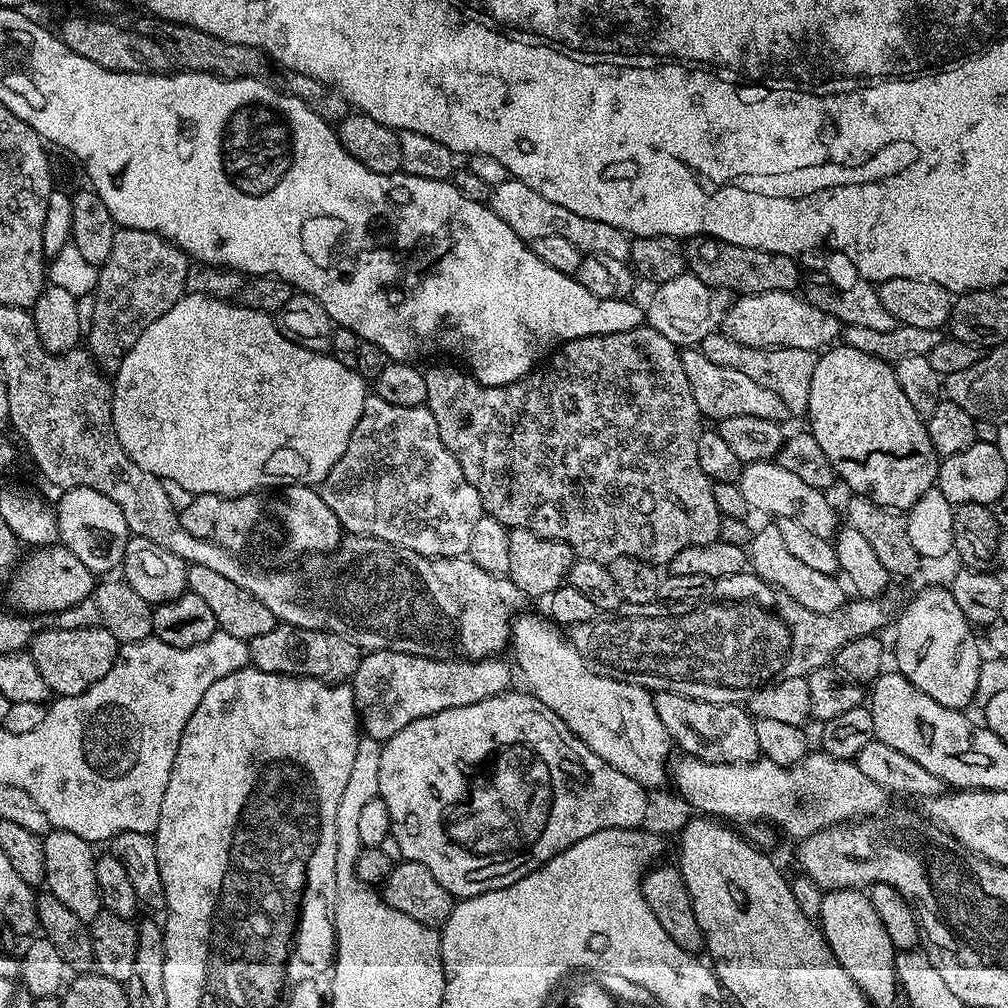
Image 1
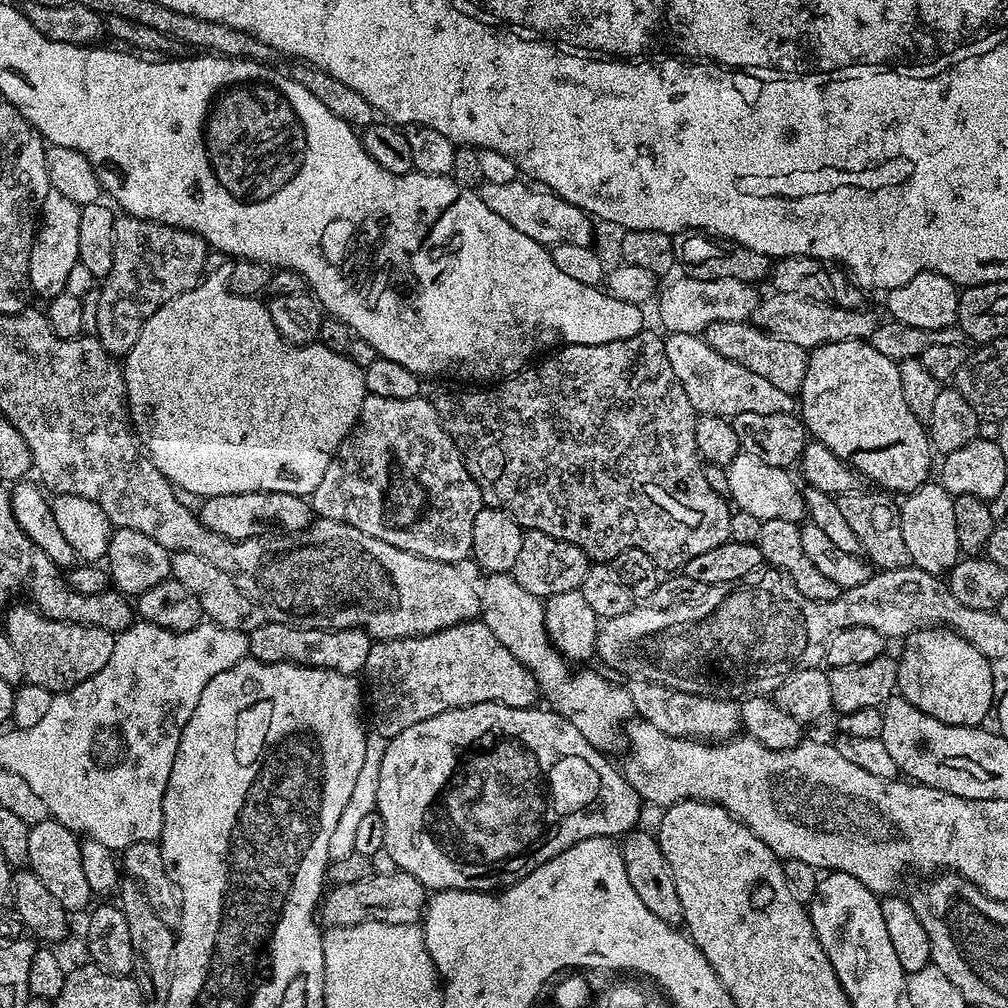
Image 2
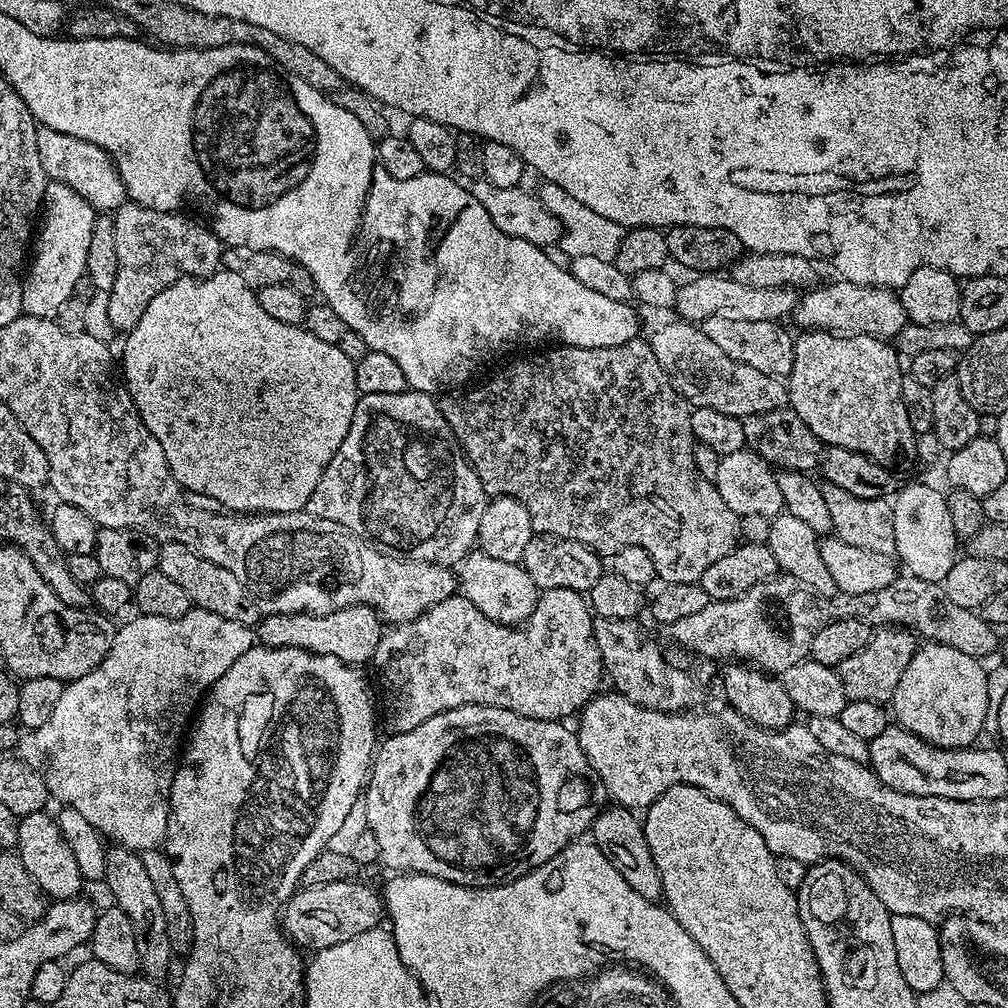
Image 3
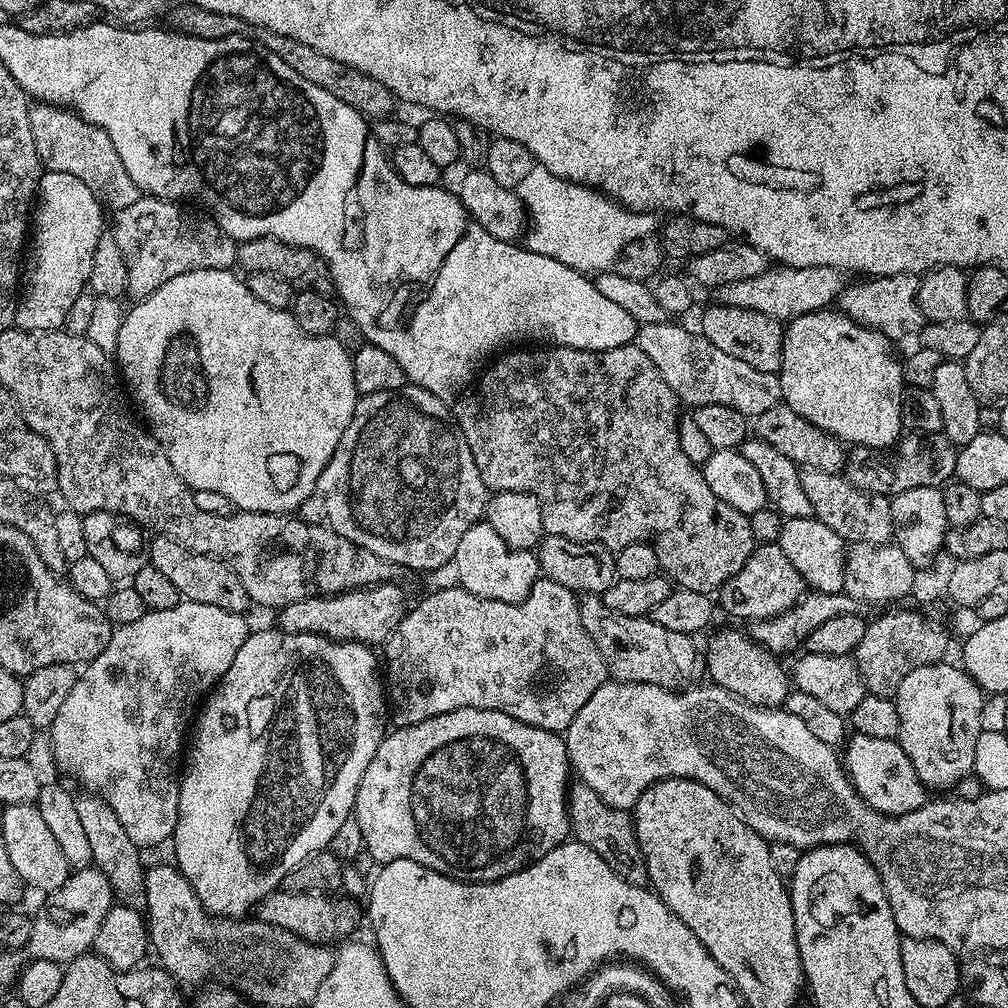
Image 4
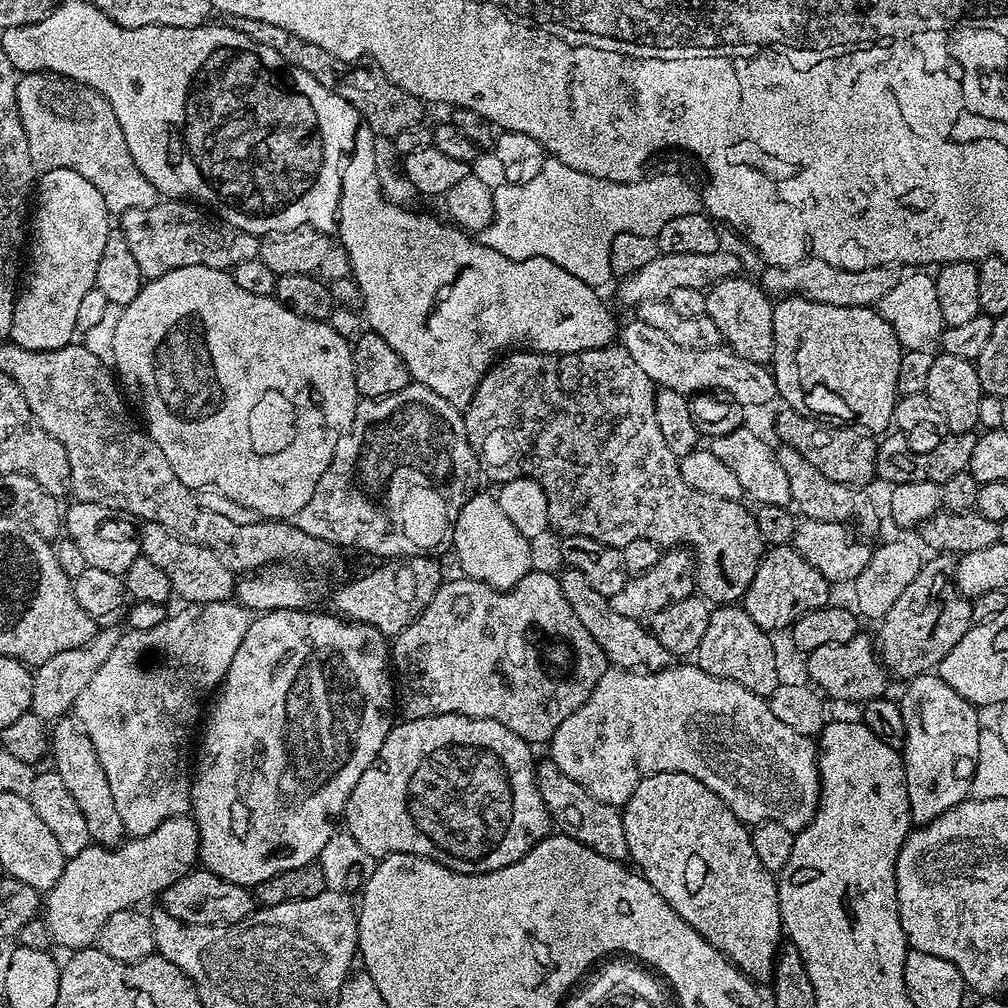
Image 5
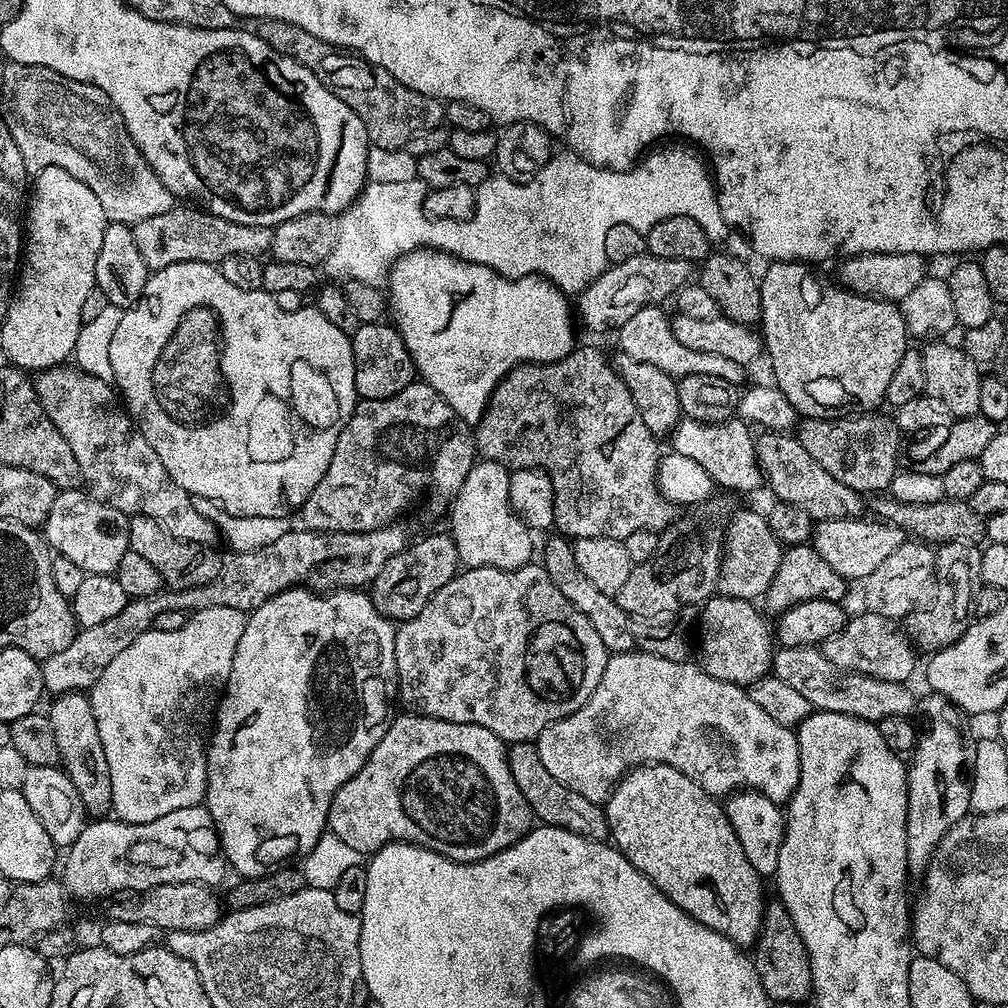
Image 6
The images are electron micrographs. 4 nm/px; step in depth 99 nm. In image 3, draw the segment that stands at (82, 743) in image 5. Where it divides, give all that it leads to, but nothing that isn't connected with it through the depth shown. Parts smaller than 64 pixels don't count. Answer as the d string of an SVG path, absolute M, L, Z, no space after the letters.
M112 846L107 849L106 870L102 881L112 895L111 903L122 910L130 918L130 926L134 926L134 942L138 945L140 972L150 980L163 981L168 967L172 964L174 949L170 942L166 914L162 914L162 901L154 891L154 882L150 879L146 866L142 866L139 852L131 852L129 848Z

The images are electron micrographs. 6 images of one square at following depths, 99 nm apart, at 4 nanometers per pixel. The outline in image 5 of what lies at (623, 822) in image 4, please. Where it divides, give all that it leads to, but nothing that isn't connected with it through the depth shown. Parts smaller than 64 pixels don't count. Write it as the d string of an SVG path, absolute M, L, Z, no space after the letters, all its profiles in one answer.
M544 758L544 761L541 759L537 763L536 785L553 825L563 835L582 842L582 846L590 846L590 850L602 854L602 858L621 862L629 859L626 830L622 826L622 812L617 805L598 802L598 798L594 798L594 794L578 786L574 778L566 778L566 774L562 774L562 770L558 770L558 766L550 758Z

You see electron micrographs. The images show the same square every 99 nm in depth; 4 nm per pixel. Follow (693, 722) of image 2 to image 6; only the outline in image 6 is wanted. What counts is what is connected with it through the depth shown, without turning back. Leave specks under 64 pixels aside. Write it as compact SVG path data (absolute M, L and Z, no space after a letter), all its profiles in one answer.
M552 534L552 537L545 542L542 566L546 570L546 574L550 574L550 582L554 582L554 586L558 586L558 590L562 590L562 594L566 594L568 601L578 611L586 614L590 626L594 626L598 638L602 638L602 646L606 646L609 653L629 651L634 644L630 635L633 621L618 606L615 596L602 594L602 590L598 590L598 586L594 586L594 582L590 582L590 578L586 578L586 574L582 574L582 570L578 570L578 566L574 562L572 546L573 541L569 537L559 534Z

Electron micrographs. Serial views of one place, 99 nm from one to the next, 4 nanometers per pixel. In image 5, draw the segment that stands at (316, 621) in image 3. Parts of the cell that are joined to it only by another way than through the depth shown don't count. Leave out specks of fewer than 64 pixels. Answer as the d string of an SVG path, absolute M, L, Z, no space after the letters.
M405 556L377 563L380 565L370 569L365 576L360 576L357 580L352 580L349 584L333 590L331 611L342 620L374 626L374 630L378 630L385 638L394 638L399 632L406 630L410 622L420 617L422 610L426 610L426 606L430 606L430 598L434 598L434 594L442 583L440 562L439 559L430 556Z

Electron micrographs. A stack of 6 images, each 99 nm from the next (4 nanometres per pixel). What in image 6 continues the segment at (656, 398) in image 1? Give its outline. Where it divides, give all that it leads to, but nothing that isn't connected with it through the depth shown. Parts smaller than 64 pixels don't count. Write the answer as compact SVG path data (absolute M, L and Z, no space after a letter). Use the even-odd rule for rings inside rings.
M573 348L566 358L555 360L549 364L520 364L514 370L507 372L498 382L486 410L480 421L474 426L474 447L485 460L498 462L503 468L515 470L517 468L539 468L550 478L554 486L554 525L555 531L561 536L573 541L582 538L610 538L611 540L625 540L634 530L650 530L657 534L664 531L674 519L674 505L656 487L656 471L660 465L662 449L661 441L646 430L646 422L642 422L642 414L634 406L632 392L626 390L619 372L616 371L613 361L607 360L596 348ZM737 511L726 525L726 551L720 564L719 595L743 600L759 601L778 574L778 562L782 562L784 548L770 534L767 515L761 512Z

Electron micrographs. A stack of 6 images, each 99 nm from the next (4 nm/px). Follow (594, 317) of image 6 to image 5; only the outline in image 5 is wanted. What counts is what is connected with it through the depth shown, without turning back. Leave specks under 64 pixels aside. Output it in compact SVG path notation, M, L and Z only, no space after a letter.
M721 250L714 254L658 254L654 262L642 266L634 274L623 277L620 284L620 300L629 306L635 306L651 300L667 300L674 290L690 286L690 290L704 292L713 288L718 282L741 275L740 260L732 252Z

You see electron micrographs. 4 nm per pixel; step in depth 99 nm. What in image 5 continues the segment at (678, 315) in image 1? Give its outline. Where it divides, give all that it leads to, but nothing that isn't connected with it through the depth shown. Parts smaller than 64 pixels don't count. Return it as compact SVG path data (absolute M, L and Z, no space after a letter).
M811 258L789 268L768 266L763 270L765 272L758 276L758 283L769 296L773 298L794 295L805 296L807 300L822 302L826 306L871 308L879 305L883 295L893 289L898 279L898 272L895 267L842 270L838 266L830 266L830 262Z

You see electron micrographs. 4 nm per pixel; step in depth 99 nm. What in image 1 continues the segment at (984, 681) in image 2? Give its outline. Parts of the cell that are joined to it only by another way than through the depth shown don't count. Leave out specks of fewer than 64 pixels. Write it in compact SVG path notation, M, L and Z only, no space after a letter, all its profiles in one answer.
M924 588L908 605L899 609L894 620L896 628L895 671L900 672L910 683L918 686L921 697L933 700L944 708L964 708L972 700L980 684L980 648L976 645L973 625L962 614L954 594L947 588Z

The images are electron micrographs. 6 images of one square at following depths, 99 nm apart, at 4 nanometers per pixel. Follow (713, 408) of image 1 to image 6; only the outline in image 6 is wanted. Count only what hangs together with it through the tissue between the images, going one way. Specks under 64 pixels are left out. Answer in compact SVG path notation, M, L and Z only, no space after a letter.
M660 306L643 308L638 310L638 314L626 318L626 322L618 330L618 336L620 336L619 351L638 362L650 362L650 366L658 366L658 370L677 378L690 374L714 374L714 378L726 378L726 382L731 384L739 385L741 383L740 379L743 378L745 372L742 365L738 362L730 362L730 358L722 358L722 354L702 354L702 350L690 350L689 347L682 346L682 342L678 342L678 338L674 338L669 313L664 313L664 310Z

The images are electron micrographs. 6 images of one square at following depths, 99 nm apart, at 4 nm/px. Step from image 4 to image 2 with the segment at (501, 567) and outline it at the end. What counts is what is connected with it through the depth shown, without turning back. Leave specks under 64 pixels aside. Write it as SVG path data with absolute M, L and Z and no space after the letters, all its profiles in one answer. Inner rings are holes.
M492 574L480 589L482 619L494 634L497 645L509 652L511 659L528 669L536 680L536 687L560 715L568 721L600 752L612 754L616 743L621 743L622 726L633 719L632 699L627 687L619 688L596 672L572 672L573 665L560 655L544 629L544 605L541 597L522 590L510 574ZM552 703L552 704L551 704ZM621 724L621 728L620 728Z

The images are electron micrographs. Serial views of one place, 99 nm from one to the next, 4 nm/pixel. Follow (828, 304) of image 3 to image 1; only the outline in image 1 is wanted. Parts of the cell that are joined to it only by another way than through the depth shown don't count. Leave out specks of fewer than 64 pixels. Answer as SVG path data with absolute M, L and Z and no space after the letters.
M763 292L753 296L737 295L728 307L722 330L734 342L755 348L793 348L794 350L824 350L841 335L842 325L838 318L810 306L803 295L796 292Z

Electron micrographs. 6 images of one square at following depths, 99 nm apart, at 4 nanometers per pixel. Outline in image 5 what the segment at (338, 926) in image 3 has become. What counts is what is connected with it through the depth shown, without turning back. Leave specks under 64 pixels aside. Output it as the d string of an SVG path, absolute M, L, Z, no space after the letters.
M193 870L178 878L178 882L174 882L166 891L160 893L158 903L163 911L178 918L182 924L215 928L242 922L258 907L255 895L245 885L224 880L218 874L207 870Z

